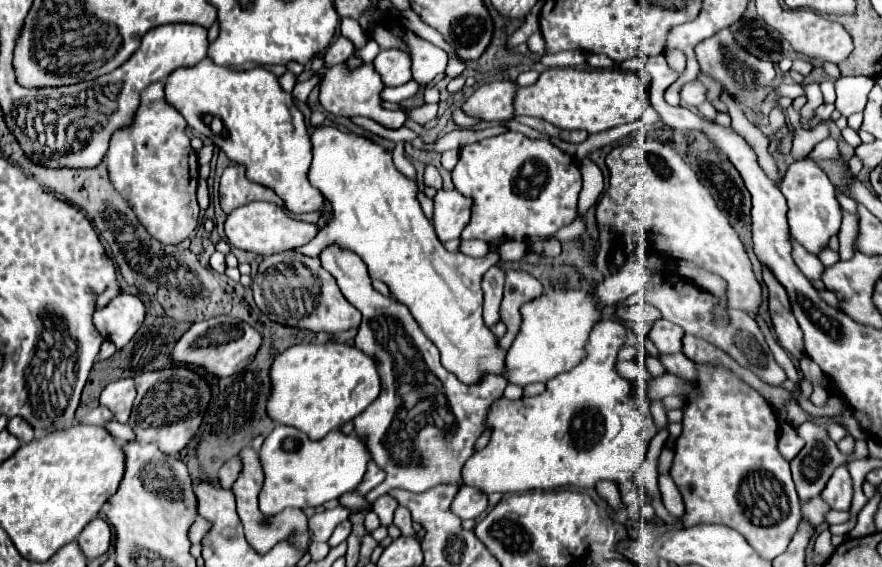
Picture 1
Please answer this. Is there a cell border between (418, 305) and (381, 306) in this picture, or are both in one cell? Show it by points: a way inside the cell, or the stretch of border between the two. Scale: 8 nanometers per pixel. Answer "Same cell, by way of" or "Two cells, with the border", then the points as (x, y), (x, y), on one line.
Two cells, with the border (394, 298), (409, 308), (411, 315), (413, 315), (419, 327), (423, 330), (423, 333), (440, 351), (440, 360), (443, 367), (456, 376)

